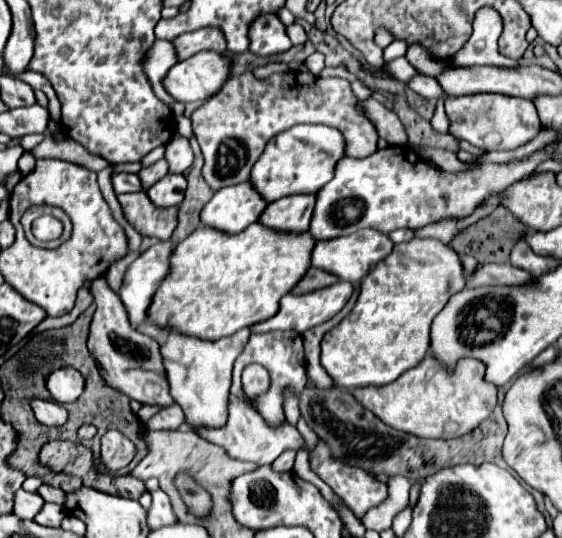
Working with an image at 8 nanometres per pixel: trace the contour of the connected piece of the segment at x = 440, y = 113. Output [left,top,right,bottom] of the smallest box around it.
[431,94,449,132]

